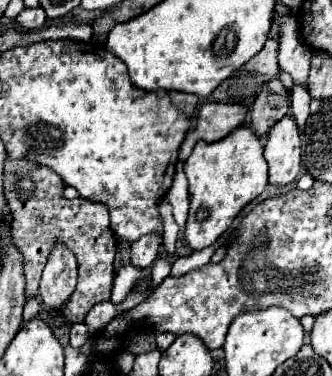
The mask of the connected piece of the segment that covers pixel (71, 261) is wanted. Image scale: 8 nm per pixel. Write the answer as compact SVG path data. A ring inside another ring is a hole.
M58 241L48 255L48 263L40 279L40 297L44 307L64 303L72 295L72 287L76 287L76 277L76 257L64 243Z

